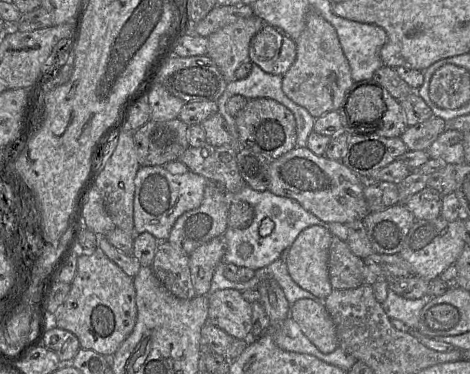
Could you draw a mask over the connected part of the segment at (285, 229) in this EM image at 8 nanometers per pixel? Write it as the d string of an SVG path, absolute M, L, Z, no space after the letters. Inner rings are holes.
M245 185L239 192L229 195L229 203L234 200L241 200L250 204L254 209L254 217L248 228L237 229L228 227L223 236L226 243L226 252L223 260L226 263L235 264L237 267L248 267L254 271L268 266L275 260L283 258L289 247L294 243L298 235L306 228L319 225L328 229L329 223L326 223L310 212L306 211L295 200L273 194L270 190L262 192L253 190ZM269 218L274 223L272 232L267 236L259 234L259 227L263 219ZM243 243L249 243L252 246L251 255L244 259L239 255L238 248Z

